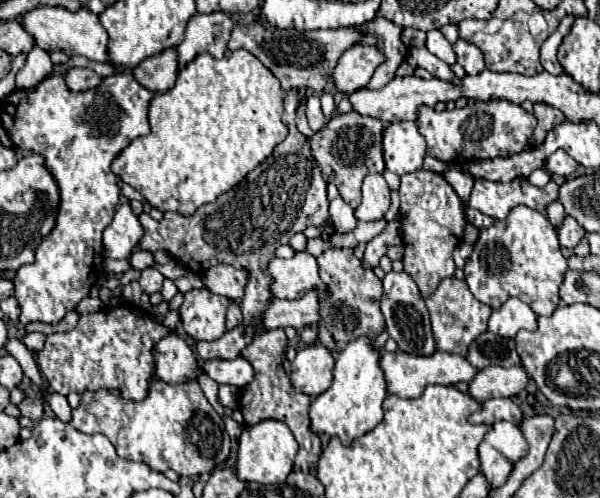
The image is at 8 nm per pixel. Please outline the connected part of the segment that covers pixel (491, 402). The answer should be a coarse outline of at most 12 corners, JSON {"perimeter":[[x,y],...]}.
{"perimeter":[[487,399],[469,421],[521,423],[521,407],[513,399]]}

